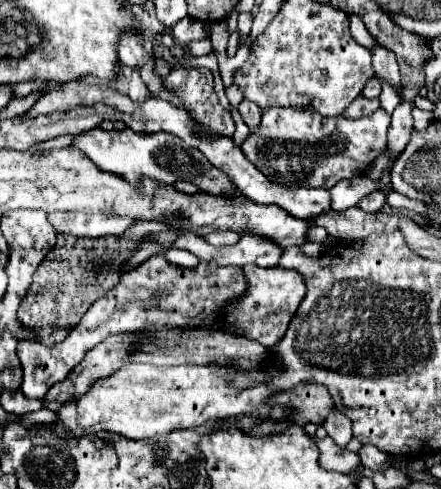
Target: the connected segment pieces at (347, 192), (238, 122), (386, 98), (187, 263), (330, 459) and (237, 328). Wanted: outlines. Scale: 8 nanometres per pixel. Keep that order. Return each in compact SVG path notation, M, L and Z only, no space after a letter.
M391 169L385 173L381 181L369 181L369 177L365 175L353 181L339 181L335 185L335 205L331 205L331 211L347 211L349 207L355 207L371 191L375 189L387 191L389 185L391 185Z
M231 105L231 115L233 115L235 122L235 132L232 136L232 140L236 146L240 147L248 137L250 131L248 126L244 123L239 111L237 111L233 105Z
M379 79L382 91L381 95L379 95L379 99L381 99L381 107L391 115L393 113L393 109L401 103L401 97L399 97L399 93L395 91L395 89L389 89L389 84L383 79Z
M169 249L165 251L165 259L169 259L169 263L183 267L183 269L193 269L193 265L197 265L197 257L193 257L193 253L183 251L183 249Z
M313 437L319 447L319 465L323 469L341 471L341 473L355 473L359 467L359 455L347 449L341 449L331 437Z
M245 265L243 267L247 289L241 297L231 299L227 307L221 311L219 321L237 335L243 335L247 339L259 341L261 345L269 347L275 345L283 335L285 329L297 311L297 305L301 303L301 297L305 295L305 283L301 281L301 275L297 275L291 269L281 267L257 267L257 265Z

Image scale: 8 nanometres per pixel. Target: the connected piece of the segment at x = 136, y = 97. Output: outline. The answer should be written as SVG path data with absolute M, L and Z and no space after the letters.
M133 69L133 75L131 75L131 81L129 81L129 91L127 91L127 95L133 99L133 101L145 101L145 99L149 99L151 95L149 95L149 91L147 91L147 87L145 87L145 83L143 83L143 79L141 79L141 75L139 75L141 71L139 69Z

